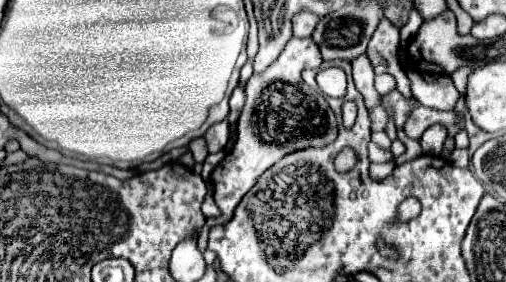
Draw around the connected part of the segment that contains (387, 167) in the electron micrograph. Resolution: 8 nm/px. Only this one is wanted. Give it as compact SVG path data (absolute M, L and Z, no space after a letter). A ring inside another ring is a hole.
M389 160L389 162L383 162L383 164L371 164L369 172L375 176L375 178L387 178L395 168L395 160Z

